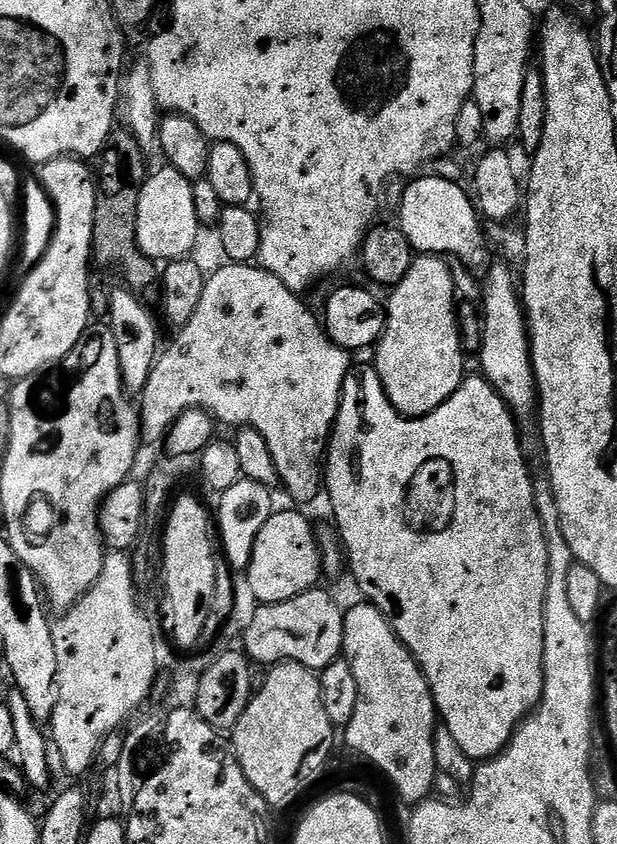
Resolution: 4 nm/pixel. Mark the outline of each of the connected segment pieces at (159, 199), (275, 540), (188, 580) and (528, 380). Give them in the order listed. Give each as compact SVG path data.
M161 166L157 172L155 169L144 181L142 194L138 198L136 227L136 245L140 247L143 256L149 256L157 262L171 262L193 255L202 225L194 214L192 185L193 181L167 166Z
M273 511L254 544L246 579L261 605L286 602L317 587L322 580L322 561L317 529L300 512Z
M196 496L175 497L167 513L164 532L164 600L168 603L168 613L164 616L164 632L180 648L193 648L198 645L205 629L206 616L214 602L214 558L218 555L218 540L214 535L214 520L208 517L206 509Z
M493 263L492 277L484 284L484 308L482 304L483 344L478 358L483 375L496 387L496 393L504 399L517 417L523 418L537 411L536 375L532 369L532 350L528 321L518 291L517 277L512 275L507 264Z

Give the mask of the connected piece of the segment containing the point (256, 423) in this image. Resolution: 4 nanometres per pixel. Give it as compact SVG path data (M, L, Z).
M225 263L225 268L220 268L216 273L209 275L204 282L202 290L202 302L198 302L198 310L194 310L194 318L186 322L179 329L176 341L169 346L168 352L159 353L156 365L152 368L150 382L144 387L144 391L138 400L138 411L140 413L140 435L145 449L154 448L158 444L163 445L168 438L168 431L172 424L187 408L202 408L205 412L211 412L213 417L221 425L236 424L258 430L262 438L266 438L266 446L270 446L270 454L274 454L274 466L280 475L282 488L288 491L292 500L300 504L308 504L316 495L322 492L322 469L326 464L326 453L328 441L332 434L332 428L336 425L336 415L340 409L340 395L344 389L344 380L348 377L350 363L348 364L349 353L328 337L324 331L323 323L303 304L297 293L291 292L285 284L278 282L274 274L270 274L265 268L253 266L252 264Z

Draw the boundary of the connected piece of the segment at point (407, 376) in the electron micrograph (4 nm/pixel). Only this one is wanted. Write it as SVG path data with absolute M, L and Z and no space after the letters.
M436 254L415 257L411 270L404 276L404 280L389 293L391 296L386 302L384 333L376 344L374 367L377 379L383 382L384 392L396 411L409 419L428 416L450 399L466 378L466 371L464 372L466 352L458 321L456 282L453 272L443 260L445 260L443 257Z

